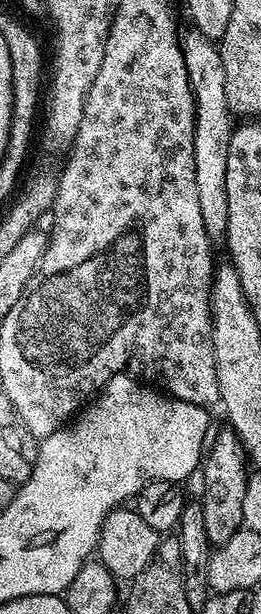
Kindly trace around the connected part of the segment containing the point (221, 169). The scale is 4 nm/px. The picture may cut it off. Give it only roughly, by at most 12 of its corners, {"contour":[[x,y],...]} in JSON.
{"contour":[[181,37],[194,95],[196,194],[206,232],[228,226],[236,117],[219,45]]}

